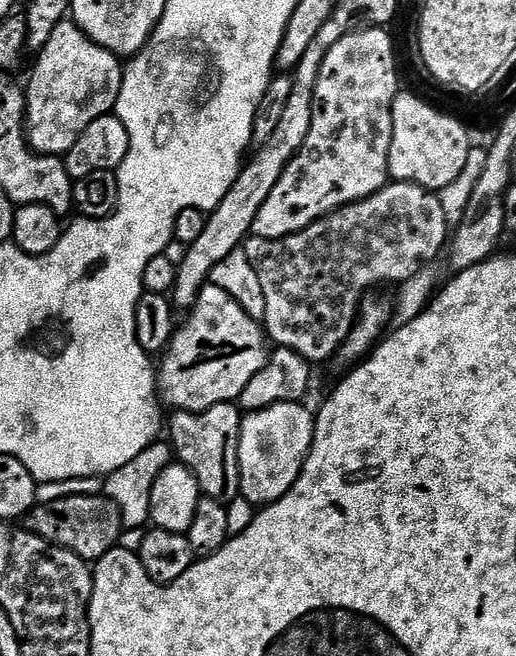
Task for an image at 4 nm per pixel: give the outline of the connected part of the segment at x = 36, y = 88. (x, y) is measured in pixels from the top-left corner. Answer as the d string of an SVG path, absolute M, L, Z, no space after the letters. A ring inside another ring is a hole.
M65 18L58 26L54 26L54 34L50 34L50 42L39 49L36 65L32 68L32 77L26 83L26 99L28 111L26 124L29 129L41 128L44 132L72 132L78 134L90 126L98 118L109 115L116 107L116 99L124 81L124 68L121 57L115 56L94 42L71 19Z

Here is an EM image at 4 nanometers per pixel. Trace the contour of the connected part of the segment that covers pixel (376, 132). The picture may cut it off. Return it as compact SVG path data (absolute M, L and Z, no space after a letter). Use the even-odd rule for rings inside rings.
M361 26L347 32L338 38L338 42L334 42L334 46L330 46L314 90L310 134L306 134L306 142L286 166L274 190L270 190L270 198L262 202L262 210L258 210L258 218L254 218L252 223L251 235L277 240L301 232L329 212L373 196L379 188L389 183L388 159L394 134L392 107L402 85L400 72L396 69L396 44L388 31L384 26Z

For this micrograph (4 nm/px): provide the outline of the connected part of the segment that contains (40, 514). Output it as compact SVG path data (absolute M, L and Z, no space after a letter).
M103 494L97 496L60 496L57 500L37 503L26 516L28 531L81 556L86 562L95 562L121 543L122 525L118 506Z

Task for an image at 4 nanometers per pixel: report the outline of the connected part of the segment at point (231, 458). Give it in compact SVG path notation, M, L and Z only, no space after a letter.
M235 403L210 406L201 412L177 412L172 415L170 443L175 459L198 478L201 493L221 502L241 495L239 482L239 436L242 412Z

